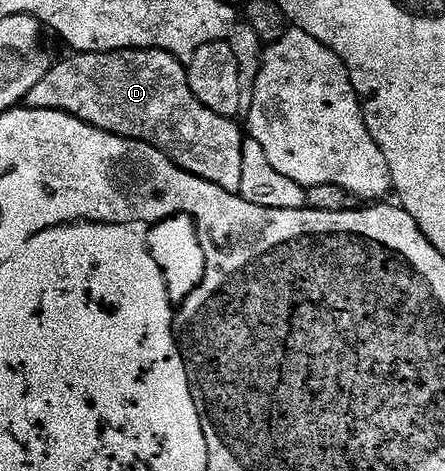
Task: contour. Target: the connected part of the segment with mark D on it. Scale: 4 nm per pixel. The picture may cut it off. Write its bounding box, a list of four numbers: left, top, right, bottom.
[25,47,246,192]

